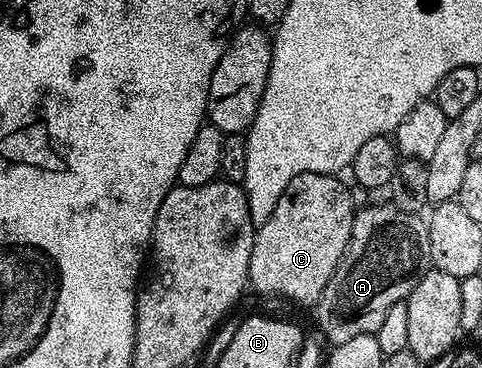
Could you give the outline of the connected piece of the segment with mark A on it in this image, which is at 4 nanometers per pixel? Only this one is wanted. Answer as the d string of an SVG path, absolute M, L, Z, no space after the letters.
M374 202L354 214L345 256L339 261L331 281L327 281L327 289L323 289L316 301L317 323L322 333L330 339L330 344L336 345L351 341L351 337L376 333L379 325L383 325L383 317L387 317L391 305L405 302L415 285L419 285L422 275L430 270L431 241L426 220L420 214L394 207L392 202L384 202Z

